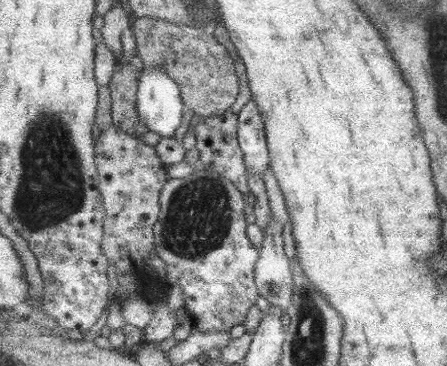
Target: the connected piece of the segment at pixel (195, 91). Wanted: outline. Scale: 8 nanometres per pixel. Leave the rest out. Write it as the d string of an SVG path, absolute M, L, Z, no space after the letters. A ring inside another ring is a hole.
M150 17L136 18L132 29L137 40L138 56L144 67L163 68L180 85L183 103L196 116L224 114L236 102L240 82L234 60L209 30Z

